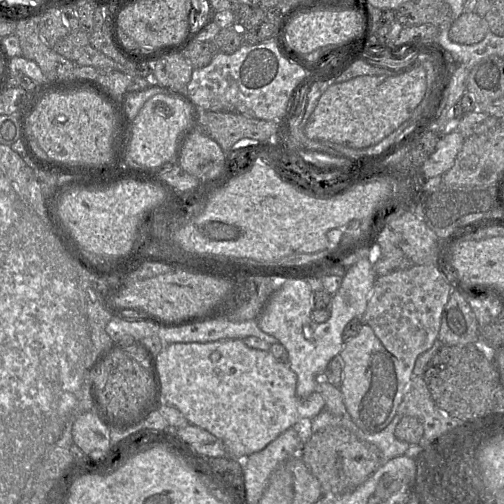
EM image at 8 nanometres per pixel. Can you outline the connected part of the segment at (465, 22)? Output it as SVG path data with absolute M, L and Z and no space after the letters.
M464 12L457 18L449 31L449 38L456 43L472 45L480 42L490 32L485 17L476 12Z

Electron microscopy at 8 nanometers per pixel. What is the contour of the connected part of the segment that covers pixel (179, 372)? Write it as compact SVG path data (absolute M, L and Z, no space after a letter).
M241 339L168 344L157 355L157 370L163 404L176 407L190 424L199 426L221 439L227 447L227 456L224 457L245 459L265 448L300 419L313 419L325 408L325 400L319 392L314 391L307 398L297 396L297 375L289 364L278 361L270 351L249 348Z

